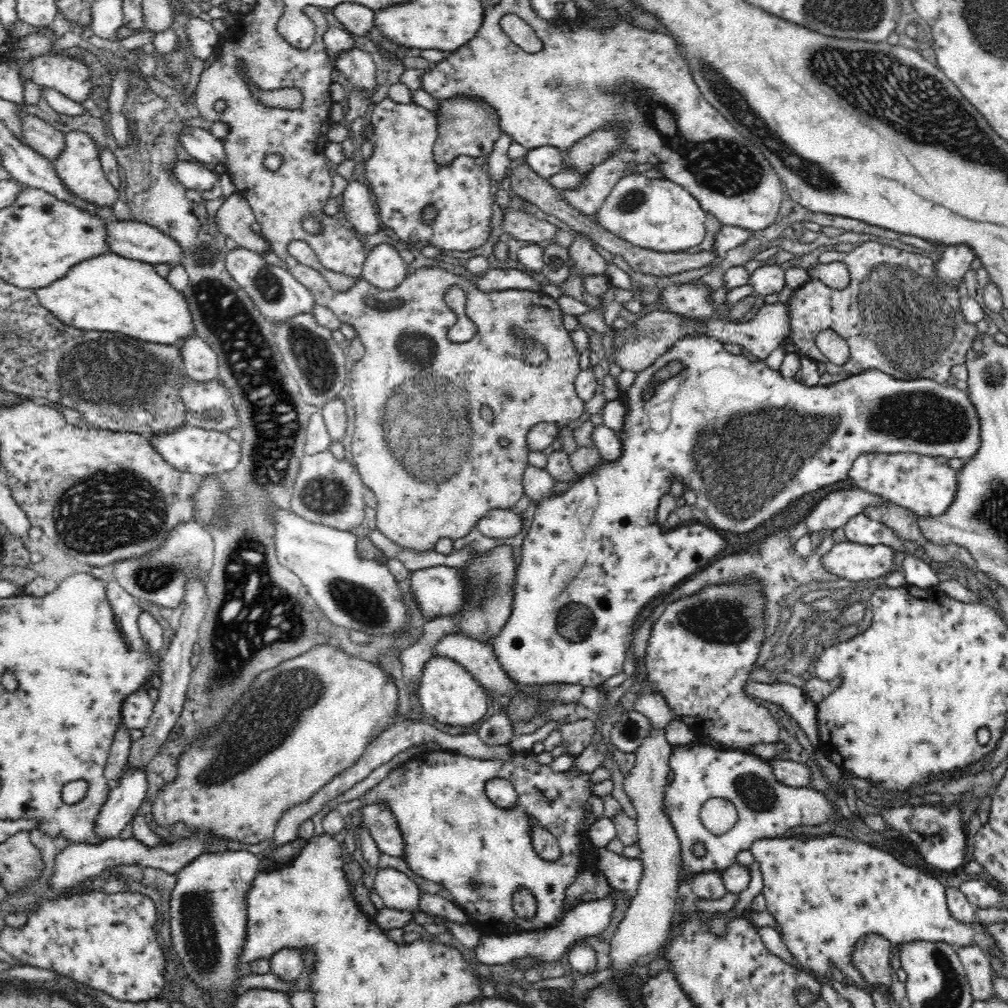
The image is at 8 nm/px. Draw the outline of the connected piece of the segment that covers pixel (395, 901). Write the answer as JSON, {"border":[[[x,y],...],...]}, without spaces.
{"border":[[[392,868],[377,869],[374,887],[385,907],[400,912],[415,912],[420,908],[422,892],[402,872]]]}

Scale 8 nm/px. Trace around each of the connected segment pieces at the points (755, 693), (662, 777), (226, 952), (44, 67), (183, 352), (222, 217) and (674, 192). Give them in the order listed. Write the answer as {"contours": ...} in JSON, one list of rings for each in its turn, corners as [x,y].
{"contours":[[[[756,682],[744,684],[744,695],[748,699],[764,699],[785,708],[806,731],[812,744],[818,744],[818,714],[816,703],[802,689],[790,684],[766,685]]],[[[632,647],[624,661],[623,672],[627,679],[632,679],[640,692],[632,702],[633,716],[644,716],[650,723],[650,734],[635,752],[636,764],[629,777],[622,784],[626,795],[630,797],[637,812],[636,829],[639,844],[639,859],[642,863],[642,876],[640,877],[636,896],[632,898],[625,916],[617,926],[617,932],[611,942],[610,956],[612,967],[628,968],[634,965],[636,958],[648,952],[662,948],[669,936],[672,920],[679,910],[678,885],[681,882],[679,842],[669,821],[669,816],[664,813],[662,804],[664,790],[667,785],[666,775],[670,772],[669,758],[672,744],[667,739],[668,726],[675,720],[672,707],[666,698],[653,686],[646,674],[644,664],[640,666],[632,661]]],[[[227,851],[220,853],[204,853],[181,868],[177,873],[177,881],[170,898],[171,929],[173,946],[179,962],[189,972],[189,979],[197,982],[207,992],[224,988],[236,980],[235,964],[239,964],[246,930],[246,893],[248,885],[256,876],[258,860],[255,854],[247,851]]],[[[43,54],[19,65],[21,80],[33,82],[40,89],[52,88],[64,96],[81,102],[88,97],[90,73],[80,61],[68,56]]],[[[196,333],[182,337],[177,349],[183,360],[184,372],[193,379],[207,381],[219,376],[214,350]]],[[[240,192],[228,196],[217,214],[215,222],[225,237],[234,239],[240,247],[258,255],[272,252],[263,236],[255,234],[254,230],[250,229],[257,219],[248,200]]],[[[635,173],[621,179],[609,196],[602,202],[600,210],[595,213],[596,225],[623,239],[628,244],[660,253],[680,253],[701,244],[706,235],[705,211],[699,201],[688,190],[668,179],[650,180],[645,175]]]]}

